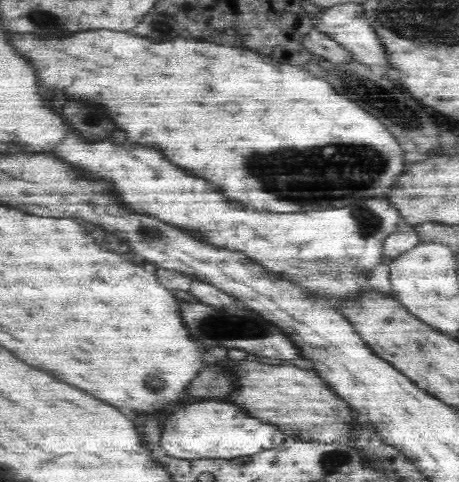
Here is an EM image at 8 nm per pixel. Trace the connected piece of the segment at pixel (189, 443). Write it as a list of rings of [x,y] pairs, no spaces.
[[[196,402],[188,408],[178,410],[170,416],[161,434],[162,450],[166,456],[180,460],[196,459],[236,459],[238,456],[256,454],[260,450],[276,448],[282,442],[282,431],[272,424],[254,420],[240,410],[228,408],[228,404],[216,402]]]

